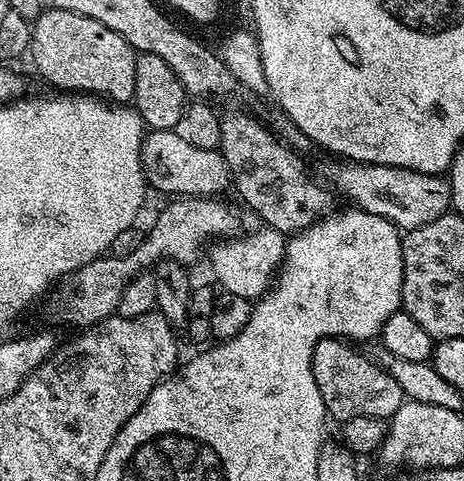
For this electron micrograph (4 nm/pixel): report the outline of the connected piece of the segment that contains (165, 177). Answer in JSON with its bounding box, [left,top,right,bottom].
[141,130,232,198]

